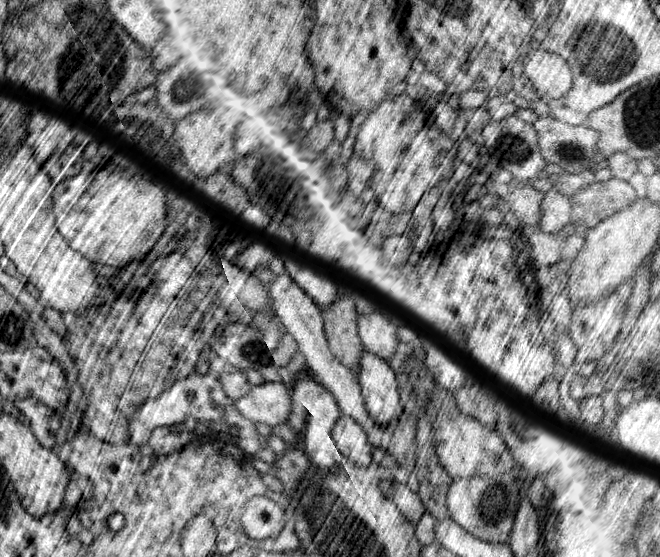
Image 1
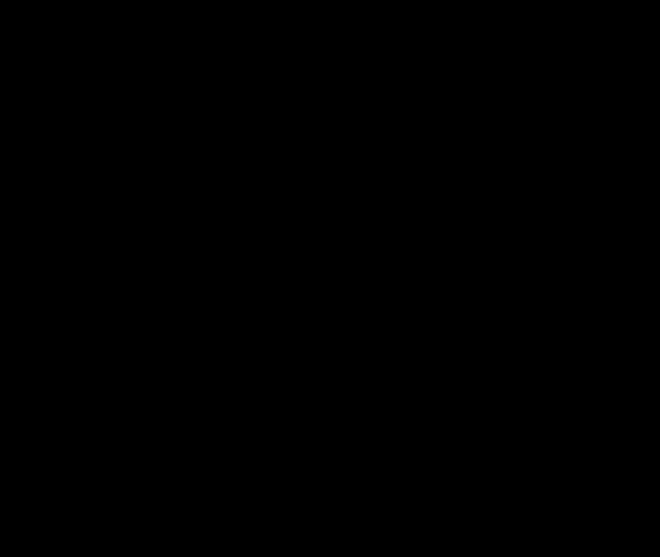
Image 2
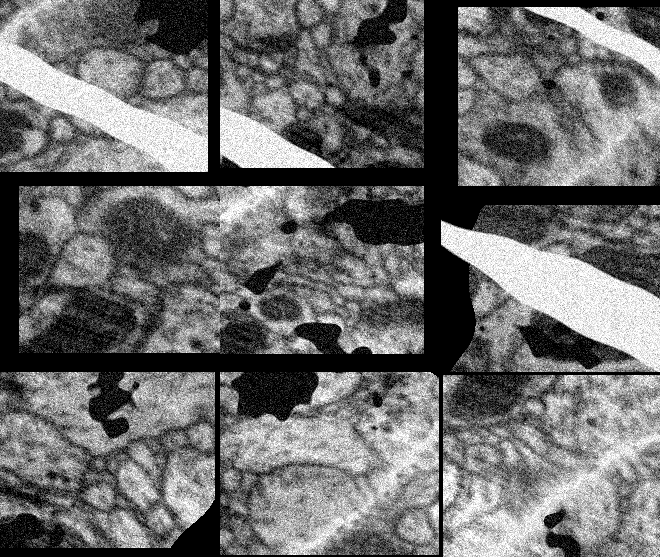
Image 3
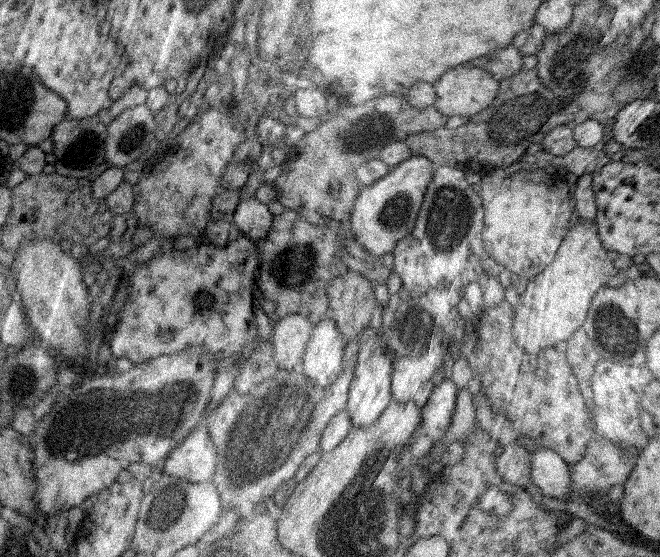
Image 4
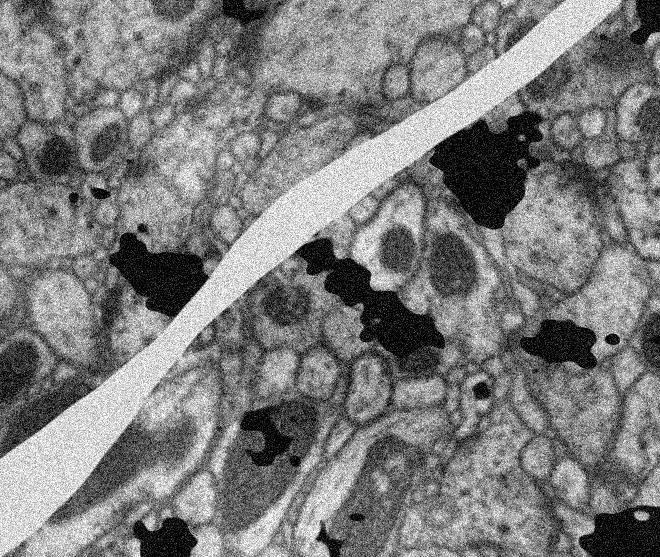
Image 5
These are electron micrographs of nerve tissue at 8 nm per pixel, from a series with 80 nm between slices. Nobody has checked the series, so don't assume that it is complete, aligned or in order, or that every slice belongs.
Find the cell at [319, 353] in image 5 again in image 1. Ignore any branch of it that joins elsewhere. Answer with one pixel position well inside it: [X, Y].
[378, 388]

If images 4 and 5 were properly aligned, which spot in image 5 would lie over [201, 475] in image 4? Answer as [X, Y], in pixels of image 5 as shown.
[214, 510]

